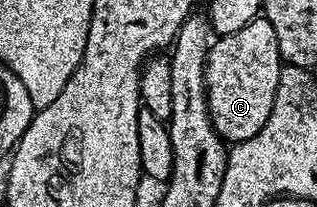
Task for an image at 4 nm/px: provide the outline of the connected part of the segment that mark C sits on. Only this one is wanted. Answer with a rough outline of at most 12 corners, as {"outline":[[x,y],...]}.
{"outline":[[274,26],[209,47],[204,85],[221,140],[266,126],[281,67]]}

